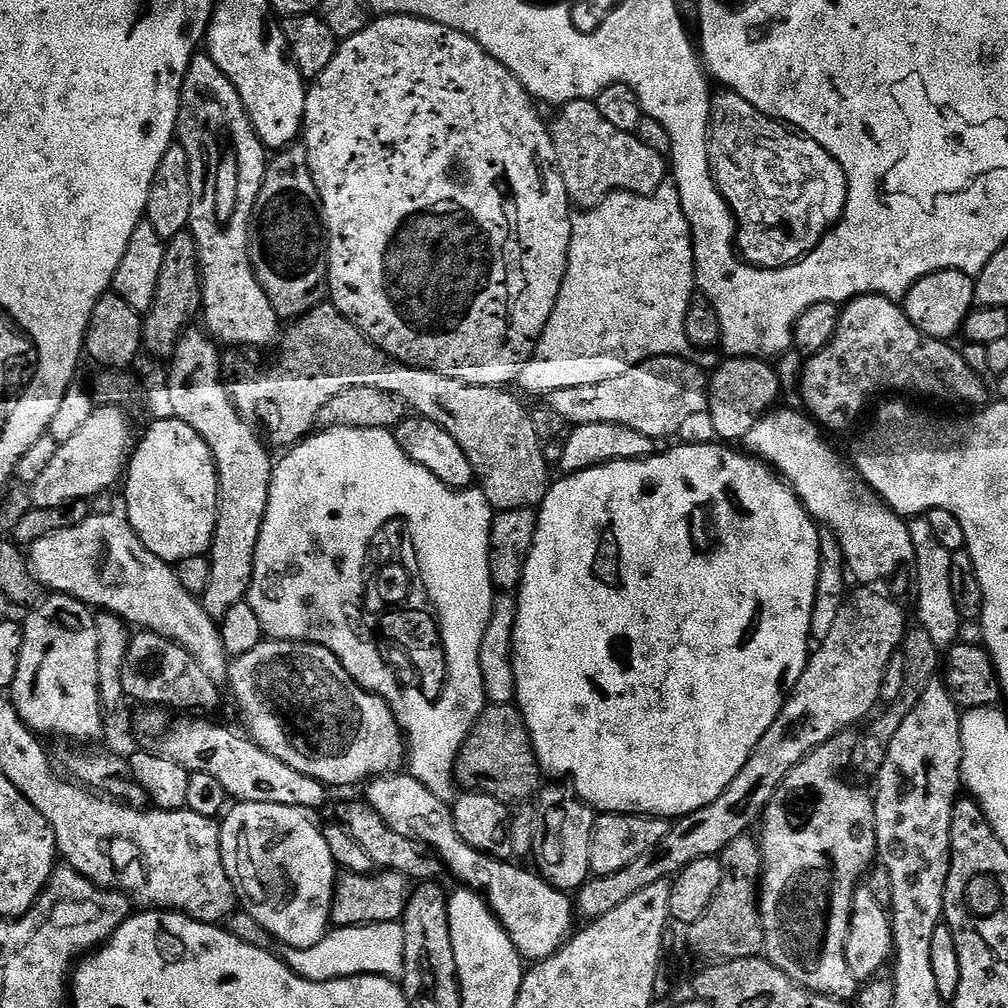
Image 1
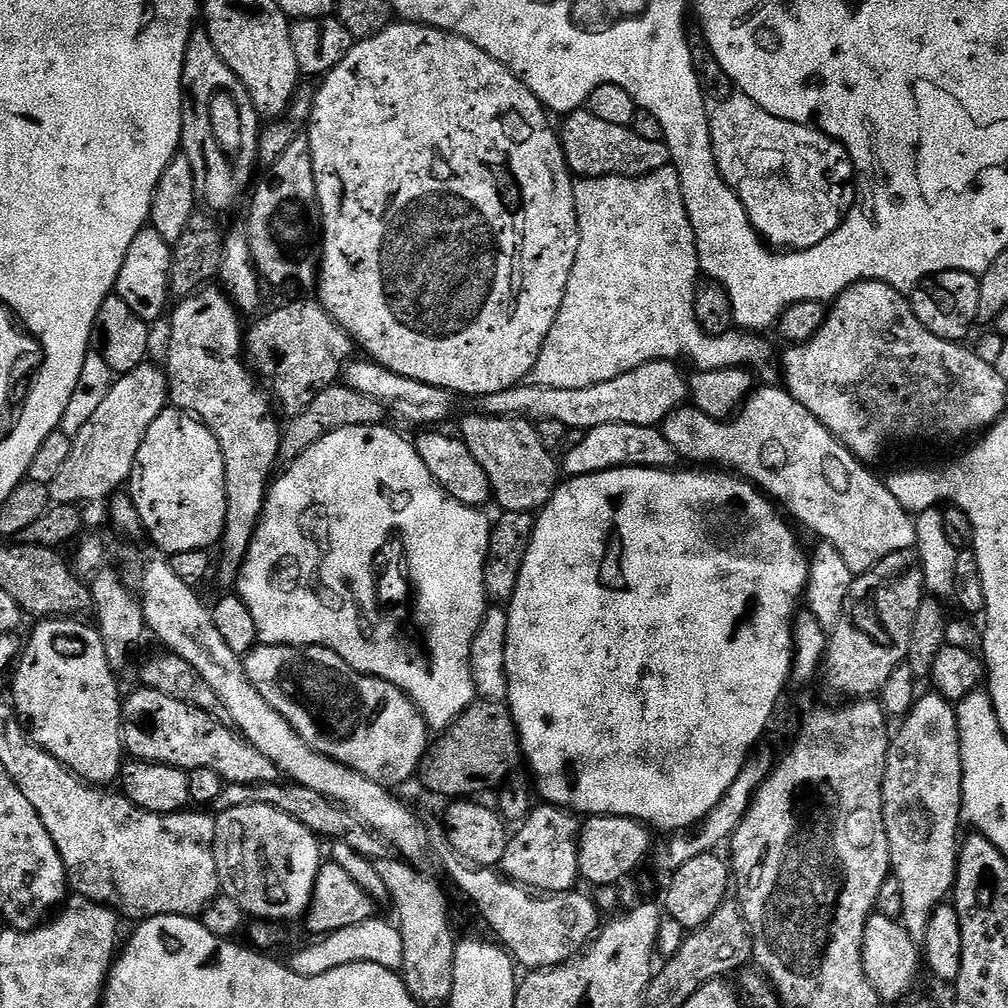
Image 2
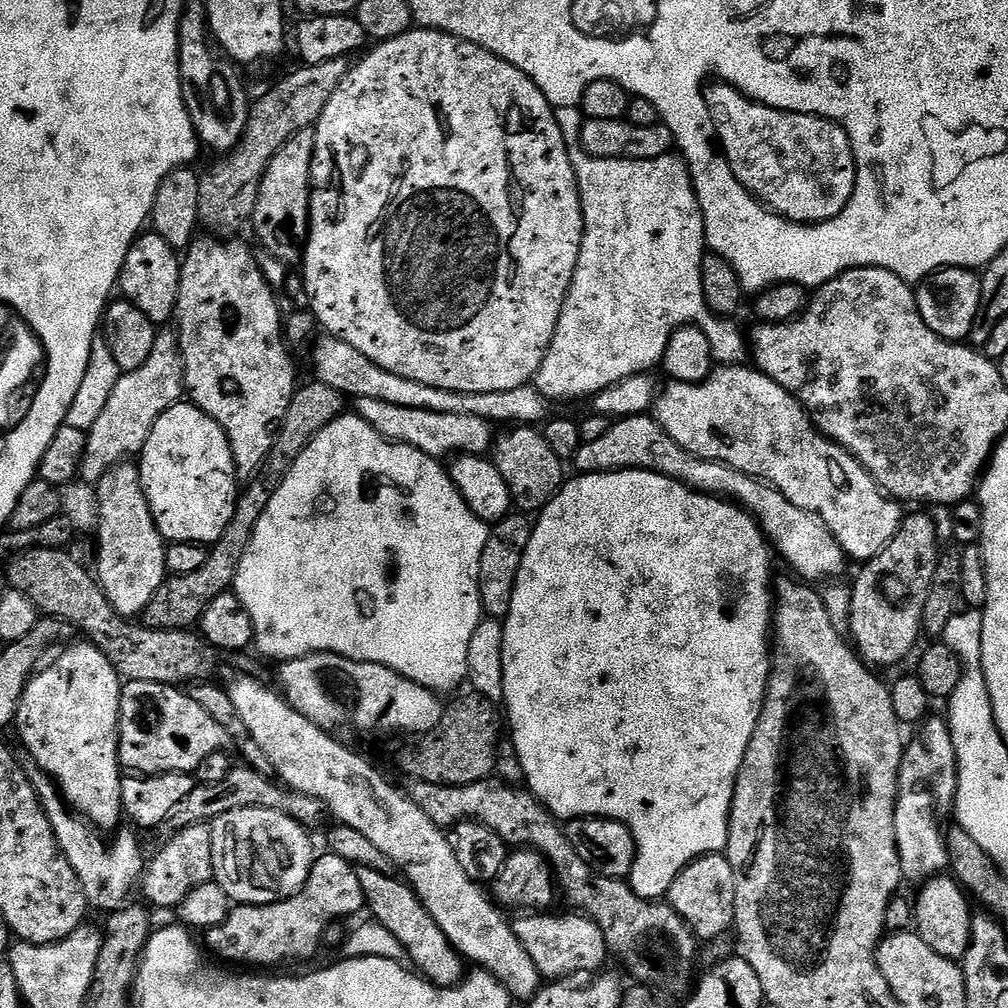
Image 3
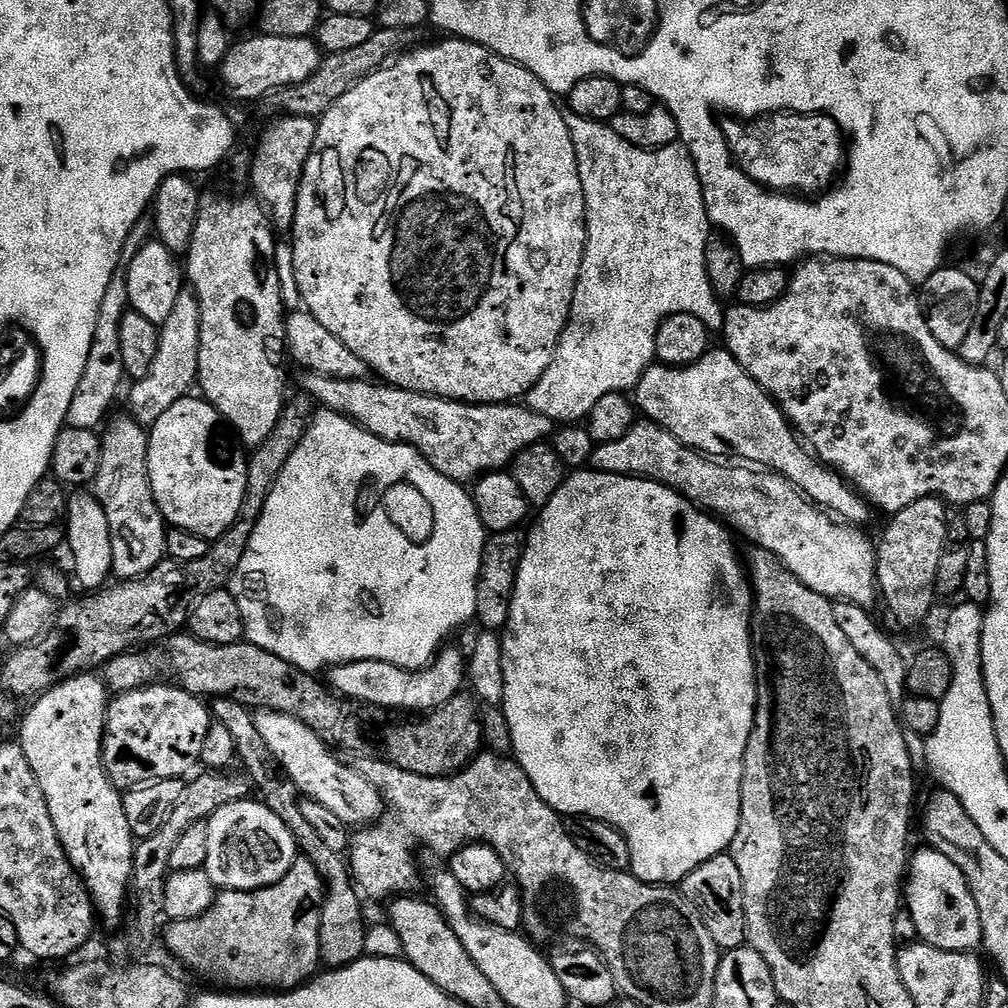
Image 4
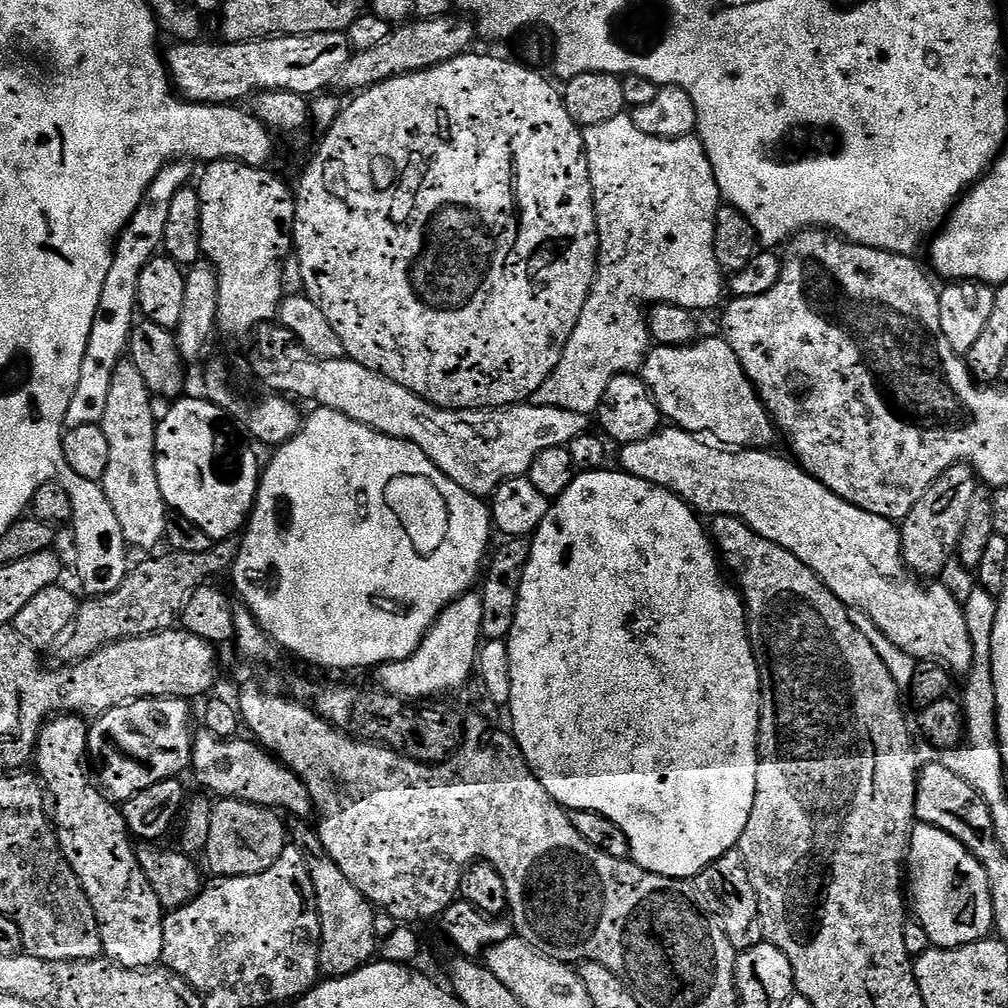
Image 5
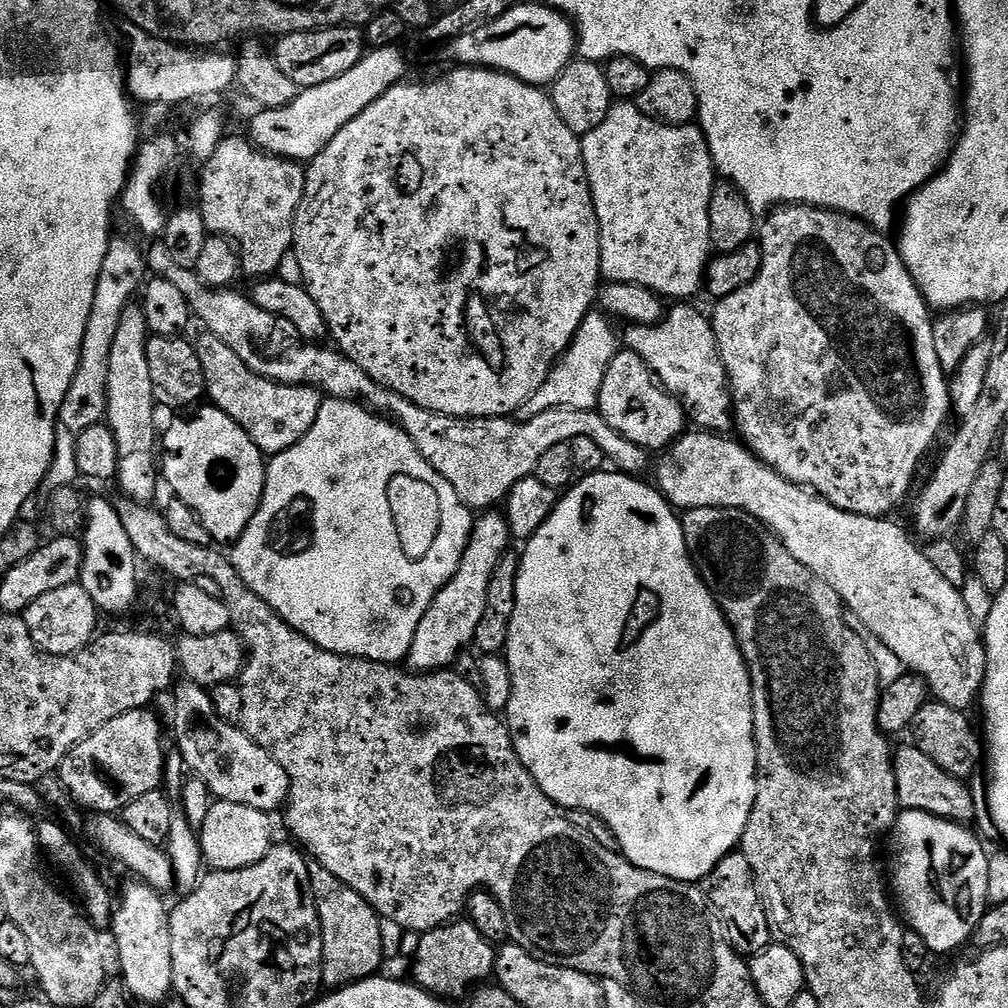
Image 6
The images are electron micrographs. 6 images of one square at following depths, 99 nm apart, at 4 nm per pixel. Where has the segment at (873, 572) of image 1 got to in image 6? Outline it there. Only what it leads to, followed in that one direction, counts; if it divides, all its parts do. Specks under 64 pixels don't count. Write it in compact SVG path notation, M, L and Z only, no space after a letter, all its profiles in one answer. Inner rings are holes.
M680 302L675 306L677 308L669 307L667 309L666 315L663 320L659 320L657 324L633 324L631 326L625 327L625 332L622 332L622 340L624 340L629 349L631 351L636 352L645 362L648 363L648 368L652 371L653 377L662 385L665 392L672 393L673 396L676 397L677 400L680 401L681 404L684 405L685 409L687 409L686 416L689 421L692 420L697 429L707 430L709 432L714 432L717 434L728 434L733 431L734 428L734 409L732 407L732 389L728 387L728 375L726 374L726 366L722 362L722 358L720 357L720 347L718 346L718 342L716 341L716 335L714 334L714 330L712 329L712 321L709 319L707 315L704 316L699 312L696 308L691 308L691 303L688 302Z

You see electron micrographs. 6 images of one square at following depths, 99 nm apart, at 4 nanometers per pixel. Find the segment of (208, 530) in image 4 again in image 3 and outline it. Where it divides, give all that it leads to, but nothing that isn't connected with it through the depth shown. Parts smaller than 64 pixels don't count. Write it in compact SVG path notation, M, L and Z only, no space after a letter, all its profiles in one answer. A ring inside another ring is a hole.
M191 402L170 406L170 410L154 422L154 430L150 430L150 438L146 438L144 449L138 454L138 467L150 514L165 541L211 546L223 538L226 526L230 526L230 518L236 513L238 477L230 442L222 426L218 426L210 414Z

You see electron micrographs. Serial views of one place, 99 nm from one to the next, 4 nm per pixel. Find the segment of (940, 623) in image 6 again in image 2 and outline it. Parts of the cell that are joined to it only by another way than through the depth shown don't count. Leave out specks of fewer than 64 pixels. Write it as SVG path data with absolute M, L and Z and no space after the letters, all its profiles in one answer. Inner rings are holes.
M607 424L589 428L576 445L563 453L562 468L569 477L589 476L595 472L605 472L611 468L658 468L668 470L678 460L678 449L664 437L659 427L630 426L629 424Z

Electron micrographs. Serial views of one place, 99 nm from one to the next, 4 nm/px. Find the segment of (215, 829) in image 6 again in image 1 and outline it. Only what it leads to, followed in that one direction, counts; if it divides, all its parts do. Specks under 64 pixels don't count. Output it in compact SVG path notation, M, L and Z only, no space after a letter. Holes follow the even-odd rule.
M233 803L220 825L222 862L236 891L239 907L254 917L285 948L309 948L320 944L330 931L332 898L338 869L326 846L326 838L319 827L307 820L305 813L285 804Z

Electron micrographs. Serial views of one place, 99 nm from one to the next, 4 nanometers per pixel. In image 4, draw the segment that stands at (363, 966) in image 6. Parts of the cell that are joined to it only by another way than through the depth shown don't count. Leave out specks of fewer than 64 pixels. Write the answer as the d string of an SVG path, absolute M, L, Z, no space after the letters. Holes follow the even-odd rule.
M216 698L211 701L210 711L215 723L226 726L234 738L234 746L239 763L244 763L243 771L252 777L253 785L258 789L262 797L262 803L274 810L282 822L286 822L286 828L290 834L294 834L296 847L310 862L314 862L320 876L326 885L324 894L324 906L322 908L322 922L320 923L320 958L329 969L345 968L347 964L353 964L355 960L365 955L366 934L369 925L364 924L364 908L360 905L361 893L354 883L354 877L350 871L349 861L345 853L338 850L330 850L322 837L314 830L312 823L302 814L300 805L302 796L296 791L296 784L284 773L284 769L274 758L270 746L266 746L262 734L258 734L258 726L253 709L247 704L239 704L231 698Z

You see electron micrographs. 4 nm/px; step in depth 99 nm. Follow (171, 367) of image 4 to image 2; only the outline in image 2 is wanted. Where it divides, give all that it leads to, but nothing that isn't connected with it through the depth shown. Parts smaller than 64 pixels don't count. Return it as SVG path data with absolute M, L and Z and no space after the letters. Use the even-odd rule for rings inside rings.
M145 362L123 373L113 383L110 394L106 394L102 407L91 416L86 426L82 426L79 434L72 437L70 458L66 458L62 470L55 476L54 482L48 485L51 503L81 506L92 501L107 501L113 494L119 493L132 479L134 458L138 458L138 446L142 446L142 438L146 438L150 422L154 422L154 418L158 418L158 414L162 414L169 404L168 377L163 367L155 368L152 362Z

